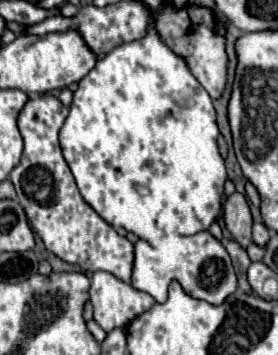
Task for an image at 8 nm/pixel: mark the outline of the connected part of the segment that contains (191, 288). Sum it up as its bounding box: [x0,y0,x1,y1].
[132,231,238,305]

